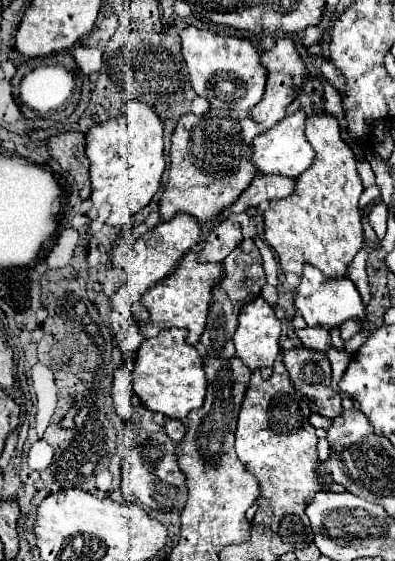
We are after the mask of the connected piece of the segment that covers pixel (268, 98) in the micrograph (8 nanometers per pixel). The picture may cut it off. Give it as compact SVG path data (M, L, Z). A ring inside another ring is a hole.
M279 38L271 50L263 52L261 60L263 60L263 66L267 68L267 72L269 72L267 88L265 88L263 100L249 114L251 114L253 120L257 120L257 124L261 128L269 130L285 116L285 108L299 96L299 92L303 88L303 76L307 74L307 66L305 66L303 58L299 56L297 46L291 38Z

